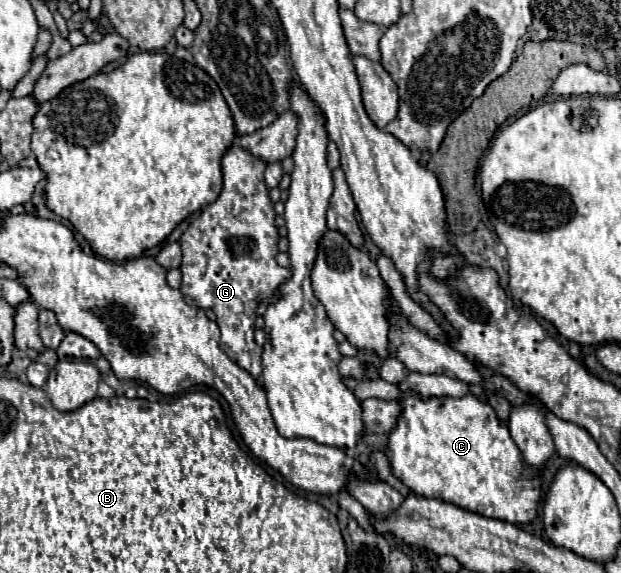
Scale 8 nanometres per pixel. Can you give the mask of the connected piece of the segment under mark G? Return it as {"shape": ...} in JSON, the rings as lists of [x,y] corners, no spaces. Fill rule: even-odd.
{"shape":[[[235,144],[227,150],[223,156],[223,190],[219,198],[205,206],[181,236],[183,282],[179,288],[189,304],[215,312],[221,330],[221,350],[255,380],[261,376],[263,354],[263,348],[253,340],[255,310],[291,276],[287,268],[275,262],[279,252],[277,226],[273,224],[275,210],[263,182],[263,170],[265,164],[241,146]],[[257,230],[263,234],[261,238],[257,238]]]}

